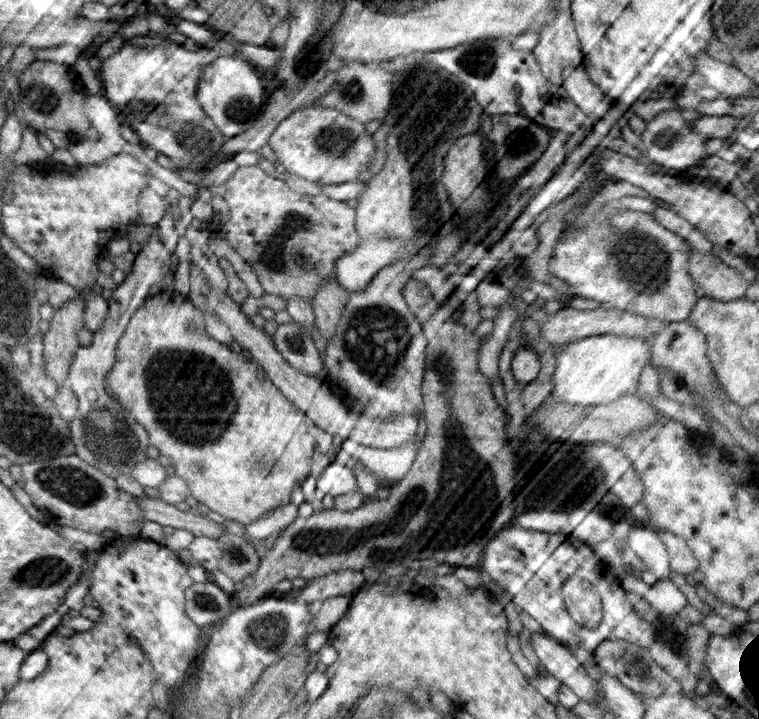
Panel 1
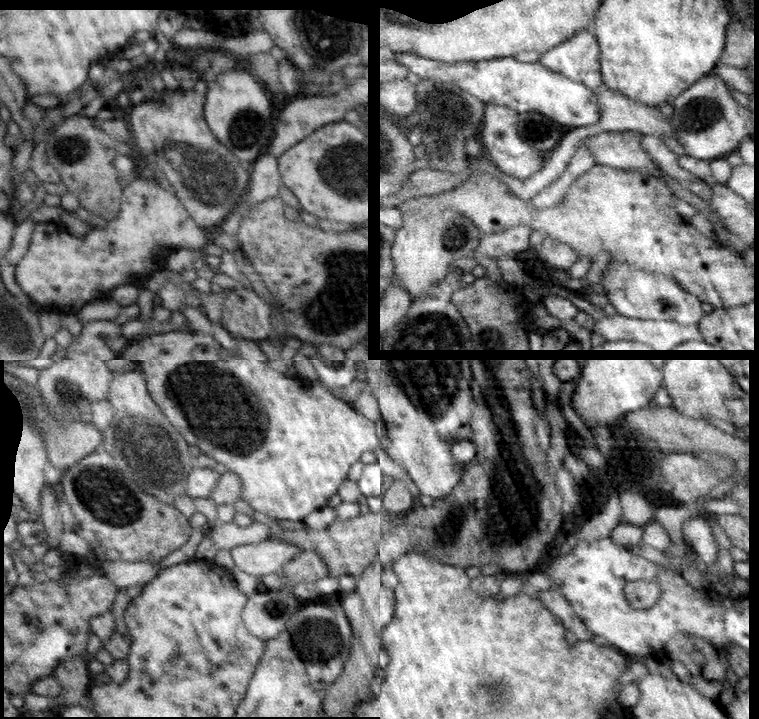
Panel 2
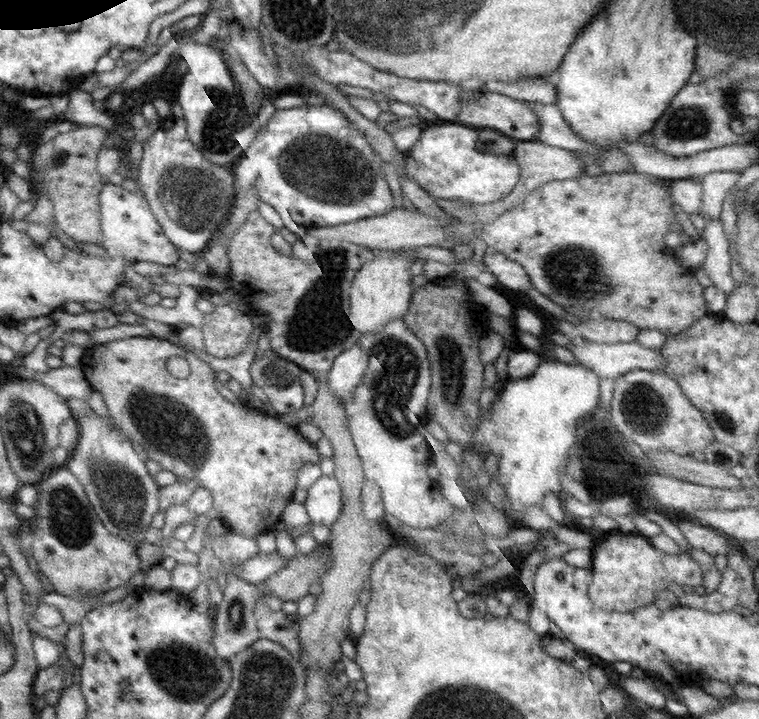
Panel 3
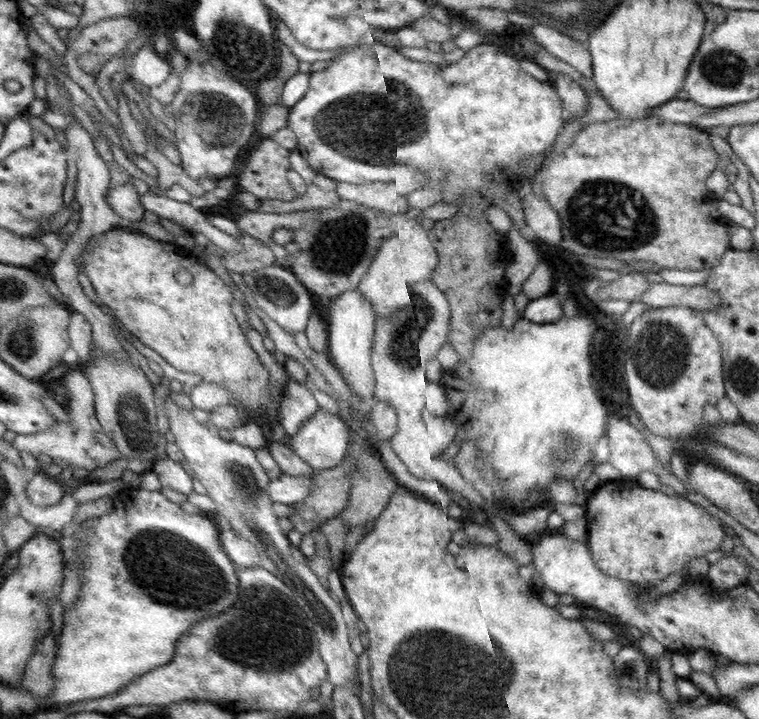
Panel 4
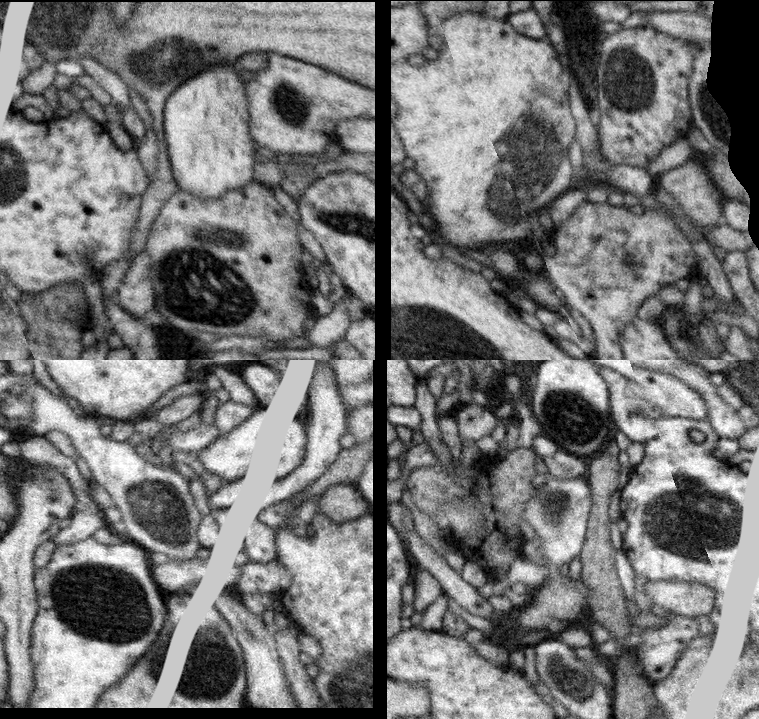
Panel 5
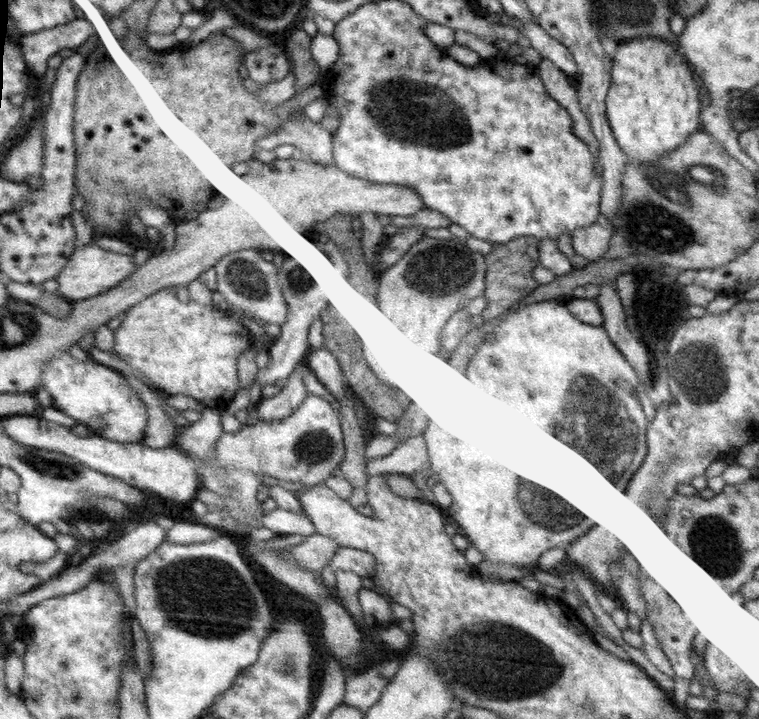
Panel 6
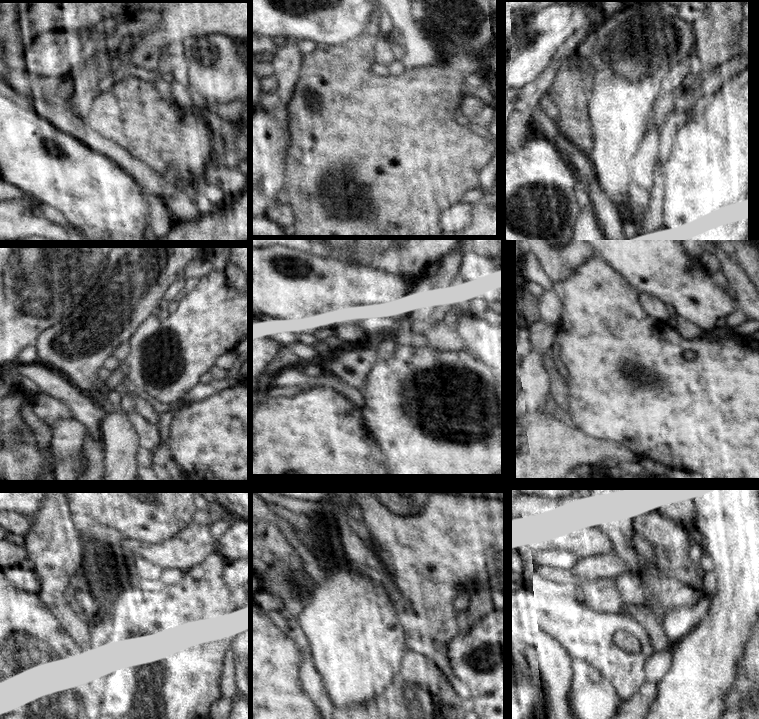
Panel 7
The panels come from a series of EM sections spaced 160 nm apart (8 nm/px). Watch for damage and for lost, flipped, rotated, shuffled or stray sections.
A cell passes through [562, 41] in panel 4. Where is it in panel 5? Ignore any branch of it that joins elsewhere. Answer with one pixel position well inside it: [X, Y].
[113, 85]

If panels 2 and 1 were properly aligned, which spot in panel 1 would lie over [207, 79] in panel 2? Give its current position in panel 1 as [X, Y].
[201, 45]

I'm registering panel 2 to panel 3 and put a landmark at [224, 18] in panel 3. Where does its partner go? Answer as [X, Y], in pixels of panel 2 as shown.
[259, 27]

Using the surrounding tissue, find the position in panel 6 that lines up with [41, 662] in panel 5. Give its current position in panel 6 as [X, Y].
[137, 666]

